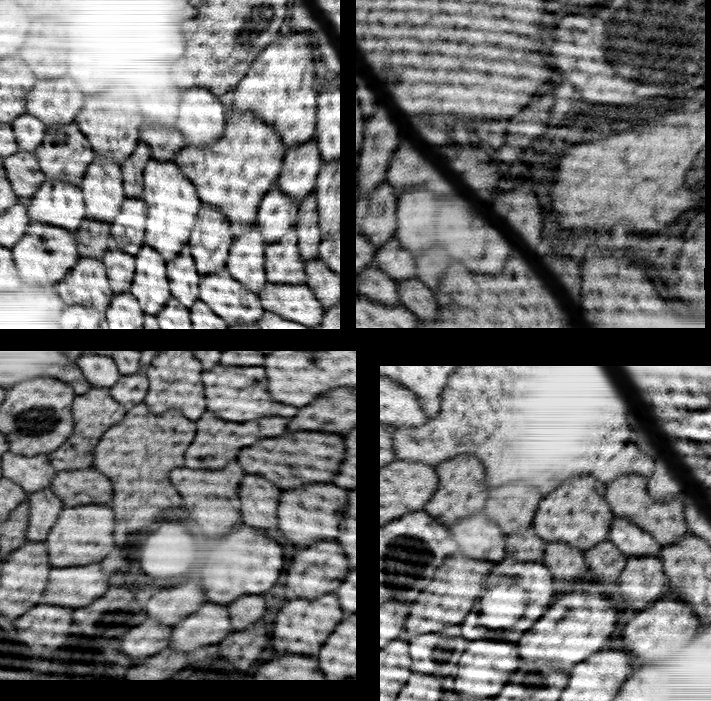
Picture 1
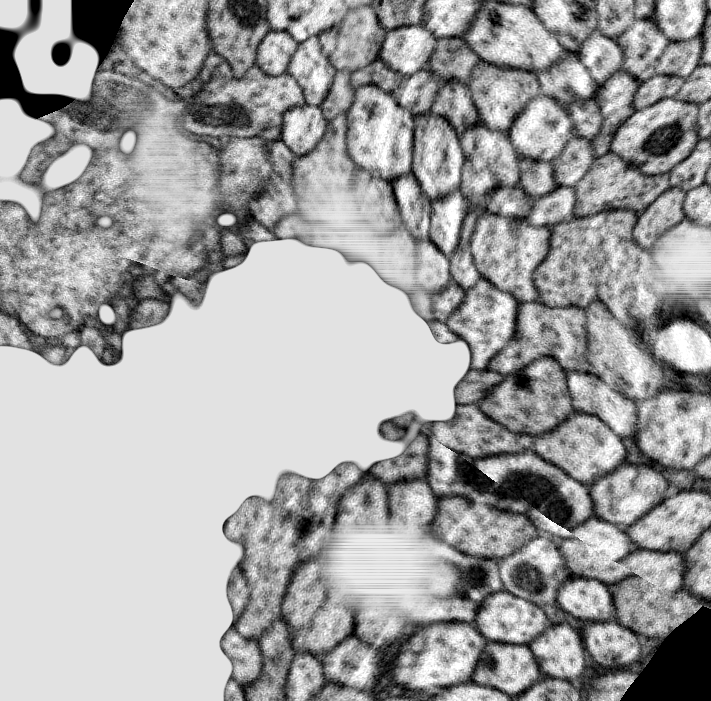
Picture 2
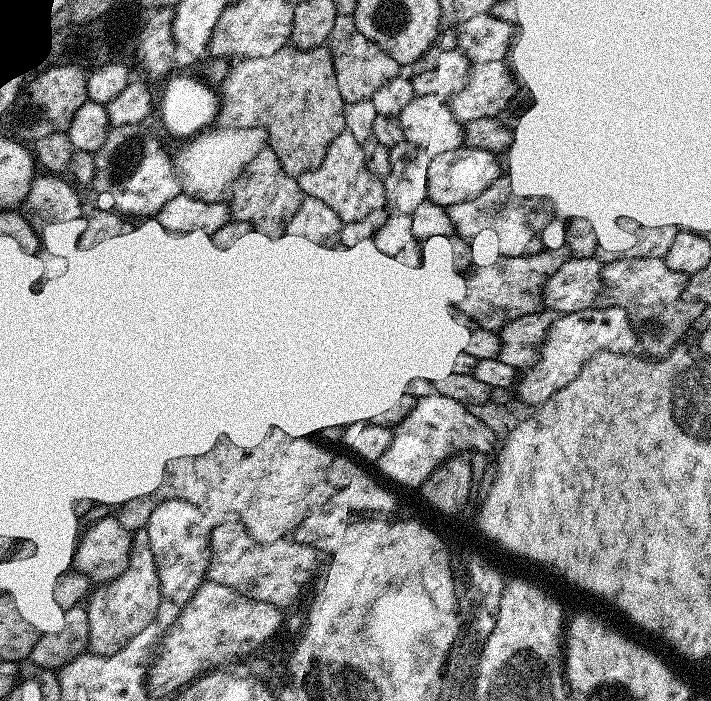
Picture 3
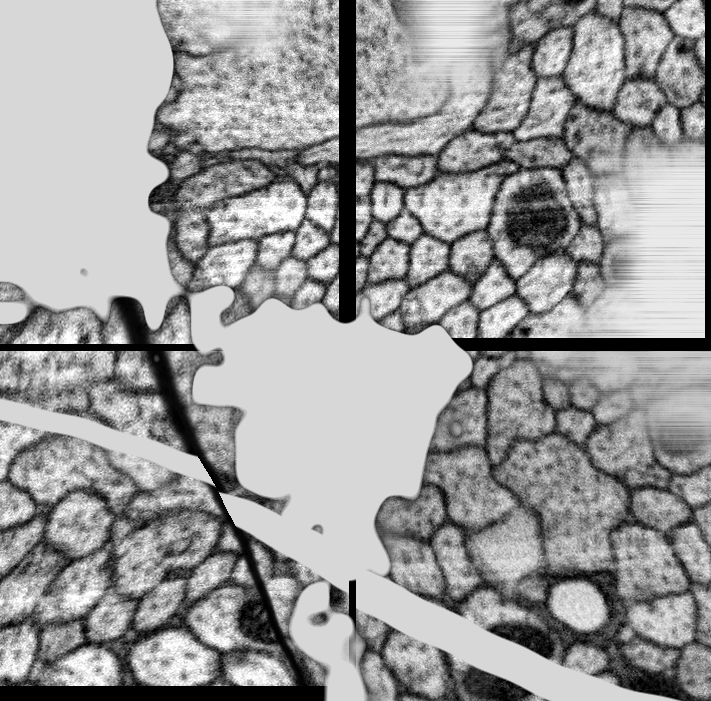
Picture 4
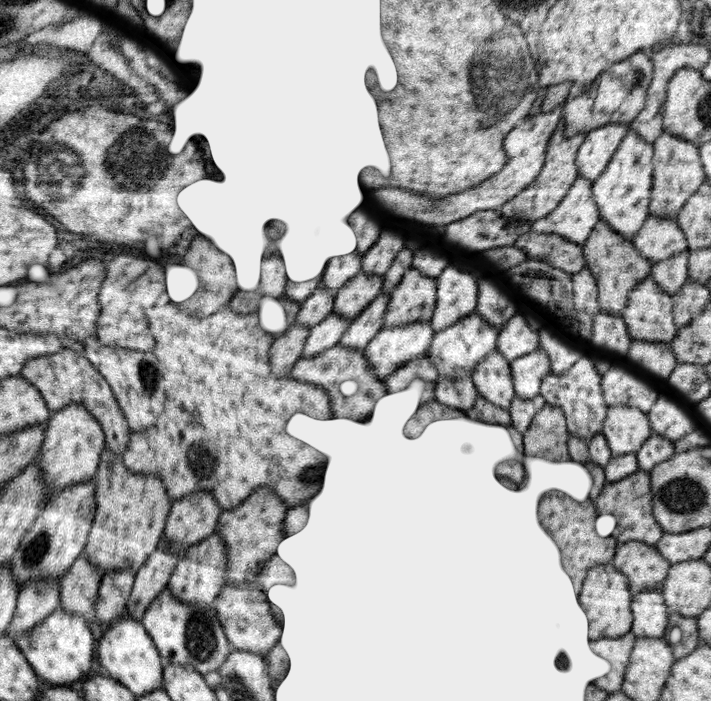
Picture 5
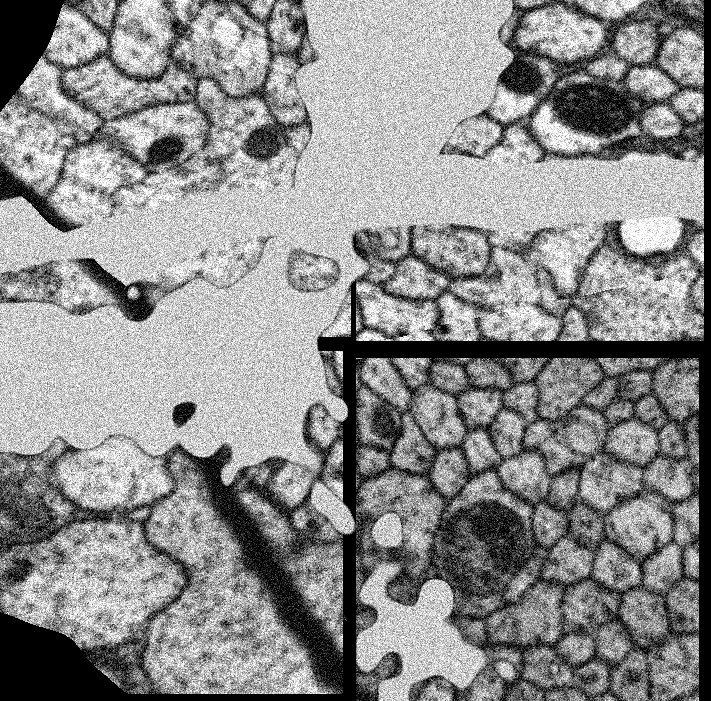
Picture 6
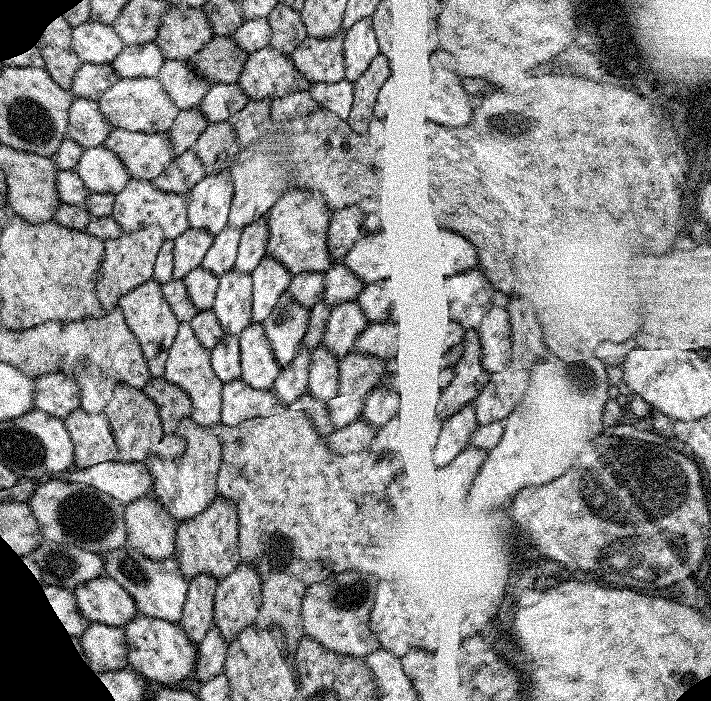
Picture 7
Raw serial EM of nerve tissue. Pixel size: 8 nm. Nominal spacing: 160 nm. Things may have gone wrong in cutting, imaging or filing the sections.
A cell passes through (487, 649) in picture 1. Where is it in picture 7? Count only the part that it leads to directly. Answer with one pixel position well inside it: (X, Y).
(104, 602)

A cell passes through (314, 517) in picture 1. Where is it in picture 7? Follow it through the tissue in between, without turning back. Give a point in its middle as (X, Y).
(96, 448)

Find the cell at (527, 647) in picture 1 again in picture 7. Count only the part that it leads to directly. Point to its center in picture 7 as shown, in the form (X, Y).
(165, 652)

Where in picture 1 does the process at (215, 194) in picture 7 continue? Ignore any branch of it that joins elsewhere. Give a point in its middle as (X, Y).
(151, 284)

